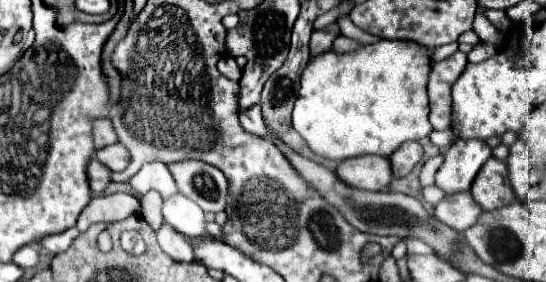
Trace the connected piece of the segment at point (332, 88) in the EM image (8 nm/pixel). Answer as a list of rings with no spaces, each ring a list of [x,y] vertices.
[[[382,39],[374,45],[362,45],[358,51],[354,53],[334,53],[334,51],[326,51],[318,57],[314,57],[310,61],[310,65],[306,65],[304,73],[302,73],[302,81],[300,81],[300,93],[292,111],[292,125],[298,131],[298,135],[308,143],[308,147],[326,159],[334,159],[334,161],[342,161],[348,157],[358,157],[358,155],[380,155],[380,153],[394,153],[404,141],[418,141],[422,137],[428,137],[432,133],[432,125],[428,121],[428,93],[426,93],[426,83],[428,83],[428,75],[430,75],[430,49],[422,49],[422,45],[412,43],[412,41],[388,41]]]

